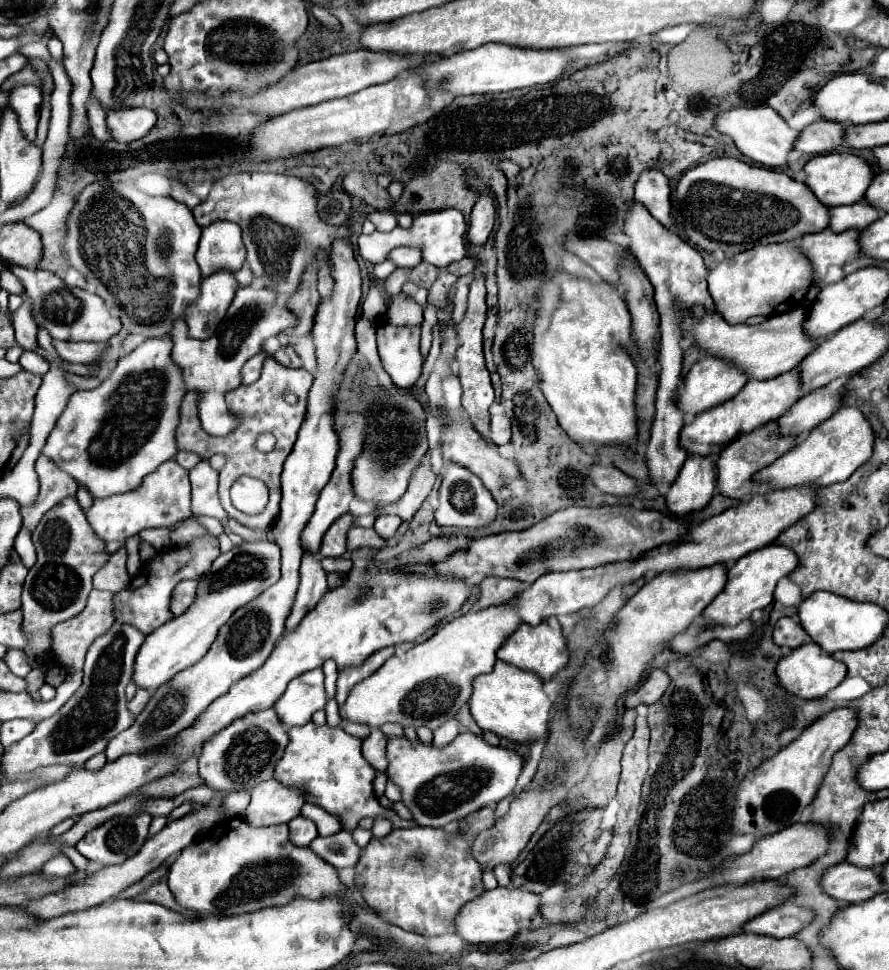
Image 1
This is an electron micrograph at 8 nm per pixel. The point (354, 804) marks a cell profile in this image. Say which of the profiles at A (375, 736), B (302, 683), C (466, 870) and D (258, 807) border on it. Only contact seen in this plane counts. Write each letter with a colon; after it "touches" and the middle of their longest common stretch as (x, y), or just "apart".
A: touches (365, 757)
B: touches (299, 726)
C: touches (405, 828)
D: touches (292, 786)

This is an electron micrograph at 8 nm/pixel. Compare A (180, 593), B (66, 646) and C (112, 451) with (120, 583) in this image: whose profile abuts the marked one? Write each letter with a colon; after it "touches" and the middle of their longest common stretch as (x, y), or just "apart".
A: apart
B: touches (104, 590)
C: apart

